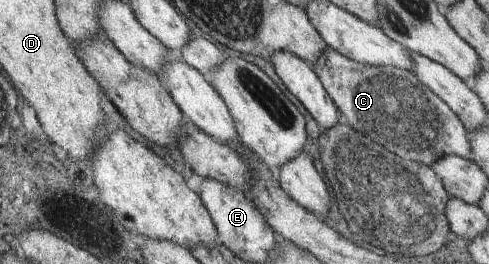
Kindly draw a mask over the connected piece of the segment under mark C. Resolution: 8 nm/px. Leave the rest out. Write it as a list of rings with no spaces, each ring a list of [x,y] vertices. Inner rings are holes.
[[[330,46],[312,67],[334,96],[347,122],[403,159],[417,160],[428,166],[444,155],[473,160],[469,131],[461,117],[412,71],[365,65]]]

